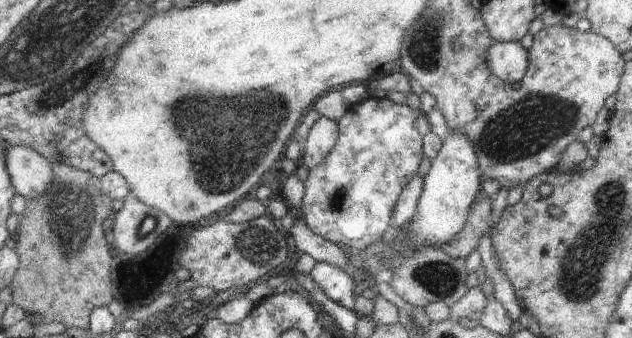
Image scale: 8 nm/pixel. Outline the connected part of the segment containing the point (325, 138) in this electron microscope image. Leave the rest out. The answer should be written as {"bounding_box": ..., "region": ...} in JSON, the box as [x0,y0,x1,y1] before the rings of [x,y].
{"bounding_box":[301,116,341,170],"region":[[[322,116],[311,129],[309,137],[304,141],[305,154],[301,163],[306,164],[310,170],[322,165],[334,147],[338,145],[341,136],[341,125]]]}

